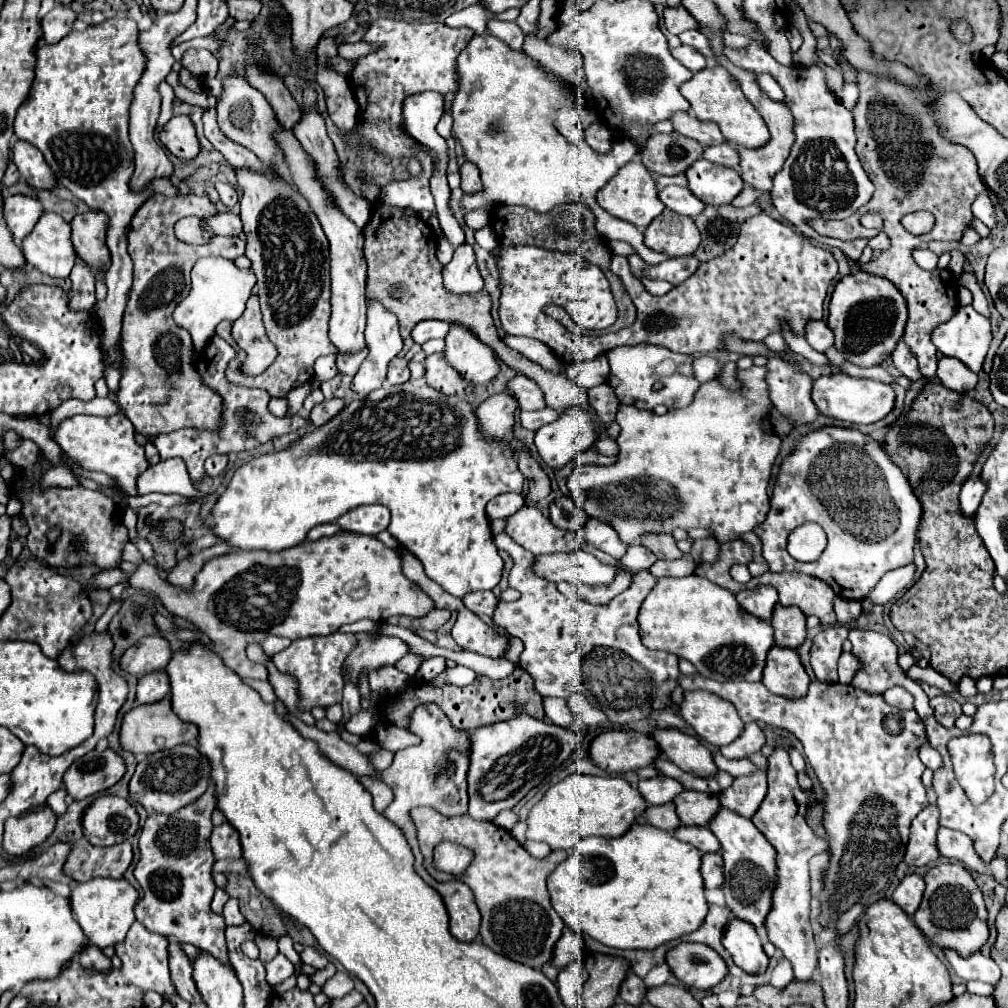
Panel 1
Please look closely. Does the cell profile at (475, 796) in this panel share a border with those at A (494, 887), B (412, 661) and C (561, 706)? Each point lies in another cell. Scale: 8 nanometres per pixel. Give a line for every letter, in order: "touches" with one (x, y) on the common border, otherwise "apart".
A: touches (478, 819)
B: apart
C: touches (557, 723)

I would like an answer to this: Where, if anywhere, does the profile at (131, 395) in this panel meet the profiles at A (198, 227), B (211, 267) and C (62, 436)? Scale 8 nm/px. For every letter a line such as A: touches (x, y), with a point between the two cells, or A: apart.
A: touches (185, 241)
B: touches (188, 294)
C: touches (130, 422)

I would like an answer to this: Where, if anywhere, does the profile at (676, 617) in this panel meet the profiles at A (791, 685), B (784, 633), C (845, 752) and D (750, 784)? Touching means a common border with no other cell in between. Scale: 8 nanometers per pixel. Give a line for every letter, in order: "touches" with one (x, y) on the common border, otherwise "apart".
A: touches (765, 662)
B: touches (773, 632)
C: touches (727, 680)
D: apart

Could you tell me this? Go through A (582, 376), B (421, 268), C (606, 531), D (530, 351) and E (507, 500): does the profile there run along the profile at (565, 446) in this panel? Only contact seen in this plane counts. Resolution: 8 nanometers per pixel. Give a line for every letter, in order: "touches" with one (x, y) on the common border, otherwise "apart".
A: apart
B: touches (585, 414)
C: apart
D: apart
E: apart

